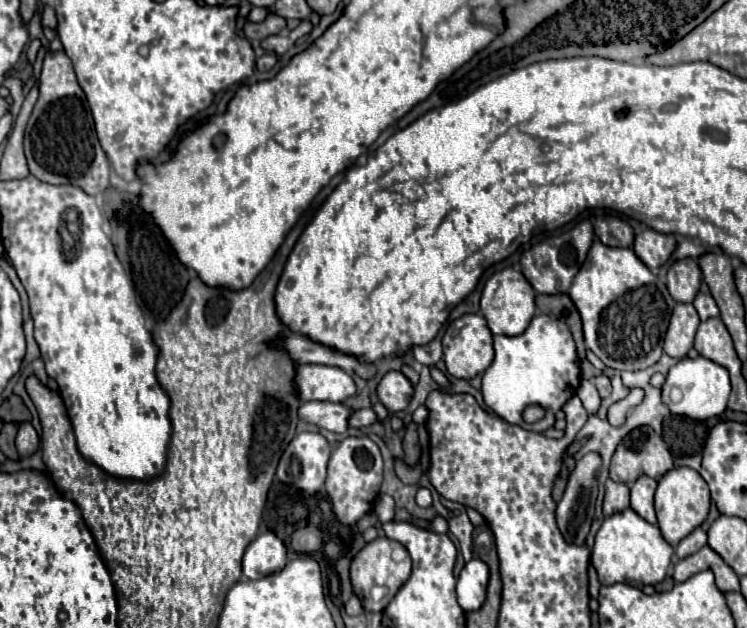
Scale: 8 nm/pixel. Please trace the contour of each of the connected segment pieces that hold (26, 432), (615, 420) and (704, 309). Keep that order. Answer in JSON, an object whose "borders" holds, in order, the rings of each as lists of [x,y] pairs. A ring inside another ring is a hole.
{"borders":[[[[30,423],[19,424],[16,435],[16,449],[20,455],[30,455],[38,449],[38,435]]],[[[622,401],[610,405],[608,411],[606,411],[606,417],[608,417],[608,421],[610,421],[612,425],[622,425],[624,419],[626,419],[626,413],[624,413],[624,407],[622,407]]],[[[698,293],[694,303],[692,303],[700,315],[700,321],[706,321],[710,317],[716,317],[718,315],[718,307],[716,307],[716,301],[708,295],[708,293]]]]}

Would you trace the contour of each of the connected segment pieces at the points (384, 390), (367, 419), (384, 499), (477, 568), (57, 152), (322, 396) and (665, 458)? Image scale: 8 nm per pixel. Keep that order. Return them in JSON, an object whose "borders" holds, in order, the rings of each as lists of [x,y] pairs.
{"borders":[[[[400,371],[386,373],[378,383],[378,399],[390,413],[404,411],[412,399],[412,393],[412,383]]],[[[358,409],[348,417],[348,427],[368,427],[376,421],[376,413],[372,409]]],[[[380,495],[376,499],[376,505],[374,505],[376,513],[378,513],[378,519],[382,523],[388,523],[394,519],[394,511],[396,511],[396,505],[394,505],[394,499],[390,495]]],[[[472,559],[470,563],[466,563],[456,585],[460,607],[464,611],[480,609],[486,599],[486,585],[488,585],[488,565],[480,559]]],[[[64,51],[46,53],[40,75],[40,97],[24,133],[24,153],[30,173],[44,183],[74,185],[88,195],[100,195],[108,189],[108,157],[96,137],[92,113],[76,81],[72,61]]],[[[296,365],[294,385],[302,401],[340,403],[356,393],[352,377],[344,369],[328,365]]],[[[652,427],[632,429],[616,447],[610,463],[610,479],[632,485],[640,475],[660,479],[674,467],[666,443]]]]}

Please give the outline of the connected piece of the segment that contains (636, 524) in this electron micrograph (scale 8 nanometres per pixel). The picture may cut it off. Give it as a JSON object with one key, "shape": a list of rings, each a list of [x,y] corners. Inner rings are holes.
{"shape":[[[626,509],[604,519],[600,531],[596,533],[596,543],[590,561],[598,571],[598,579],[602,585],[614,583],[654,585],[666,577],[672,553],[674,553],[672,547],[664,541],[656,525],[644,521],[634,509]]]}

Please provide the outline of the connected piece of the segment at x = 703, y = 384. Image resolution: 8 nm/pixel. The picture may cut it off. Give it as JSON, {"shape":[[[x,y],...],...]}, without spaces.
{"shape":[[[704,357],[680,359],[674,367],[670,367],[666,381],[662,385],[662,403],[670,409],[670,413],[686,415],[698,421],[722,415],[728,403],[728,395],[730,395],[728,371]]]}

